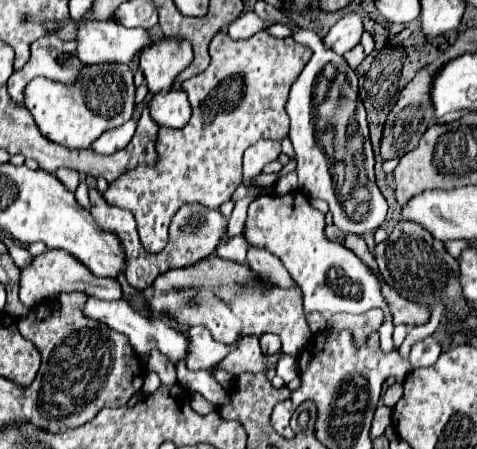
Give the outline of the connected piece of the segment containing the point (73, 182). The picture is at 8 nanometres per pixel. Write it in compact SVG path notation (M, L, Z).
M58 169L56 177L60 179L60 183L68 189L68 191L76 191L78 183L80 183L80 175L74 173L74 169Z

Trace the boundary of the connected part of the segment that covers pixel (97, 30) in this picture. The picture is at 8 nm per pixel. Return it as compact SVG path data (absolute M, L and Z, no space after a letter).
M92 21L78 29L78 57L86 65L126 63L130 65L140 51L152 45L146 29L128 29L116 21Z

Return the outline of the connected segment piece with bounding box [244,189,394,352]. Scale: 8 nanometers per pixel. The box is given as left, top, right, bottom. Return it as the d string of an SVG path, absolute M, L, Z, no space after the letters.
M296 189L286 195L260 195L248 207L244 237L252 247L262 247L274 253L304 293L304 311L322 313L326 319L336 313L366 313L374 307L386 311L386 321L380 327L380 344L384 352L394 349L392 323L386 301L380 293L380 283L374 273L344 245L330 241L324 235L324 213L310 205L304 191Z

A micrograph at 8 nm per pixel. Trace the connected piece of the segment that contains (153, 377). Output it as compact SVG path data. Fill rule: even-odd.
M148 370L148 373L146 373L146 377L144 377L144 383L142 387L142 390L144 392L142 393L145 396L149 396L154 391L156 391L160 387L160 385L161 384L157 378L157 374L152 370Z

